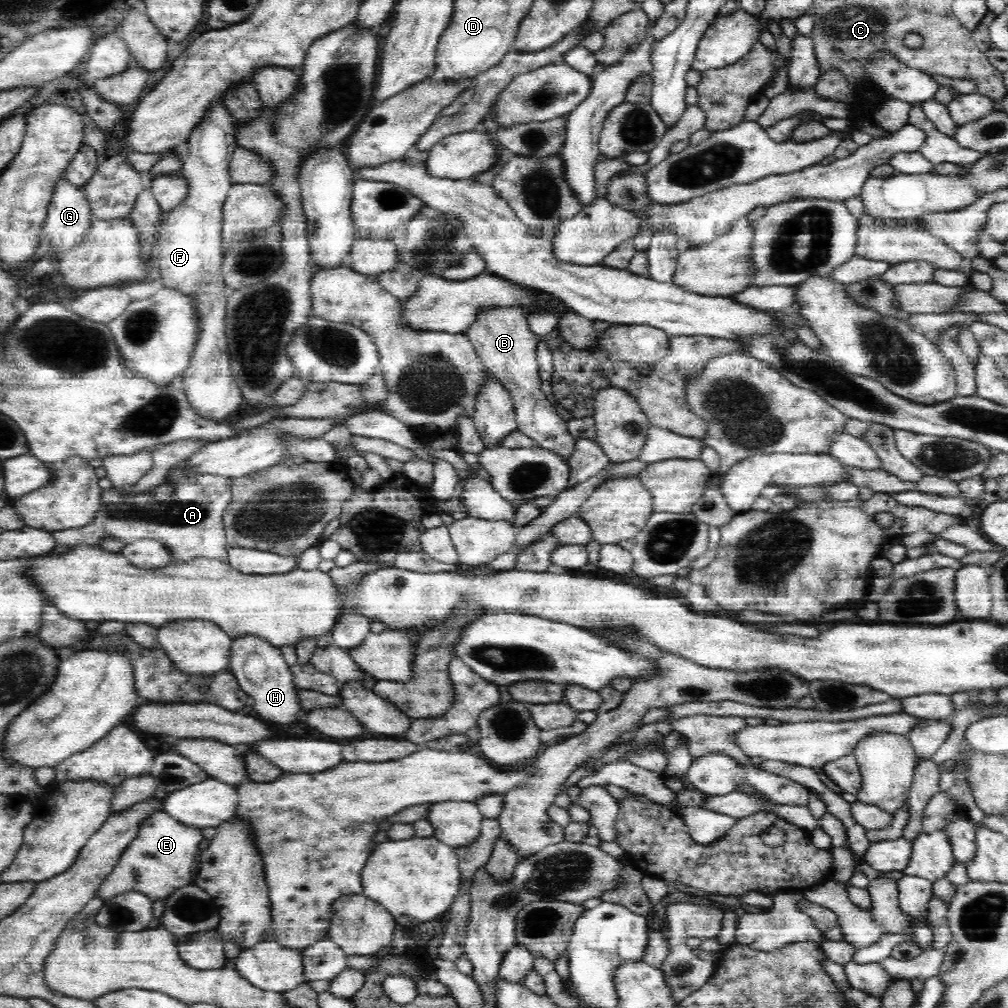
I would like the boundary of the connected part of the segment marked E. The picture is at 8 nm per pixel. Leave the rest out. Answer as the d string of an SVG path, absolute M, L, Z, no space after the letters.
M161 810L154 812L154 814L142 824L141 831L138 832L136 838L130 842L129 846L125 848L125 852L122 852L122 855L112 872L109 873L109 876L99 885L95 893L95 898L100 898L105 901L106 899L112 899L113 896L116 895L136 891L141 892L153 901L165 900L179 888L192 884L192 865L195 859L201 854L198 849L198 844L200 844L203 839L202 830L198 829L197 826L184 825L178 821L177 818Z

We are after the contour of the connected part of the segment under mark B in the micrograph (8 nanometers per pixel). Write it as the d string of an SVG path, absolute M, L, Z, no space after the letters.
M492 305L492 308L486 308L479 315L479 318L476 318L472 327L467 329L466 336L468 336L469 342L474 346L475 352L483 365L490 369L494 377L498 378L498 381L502 382L502 385L509 390L515 408L516 429L533 438L538 447L550 450L562 457L564 461L568 461L576 451L576 439L570 434L567 428L567 421L558 414L556 408L552 407L552 403L542 393L538 360L536 360L537 346L541 340L529 328L527 316L522 310L510 308L509 305Z

